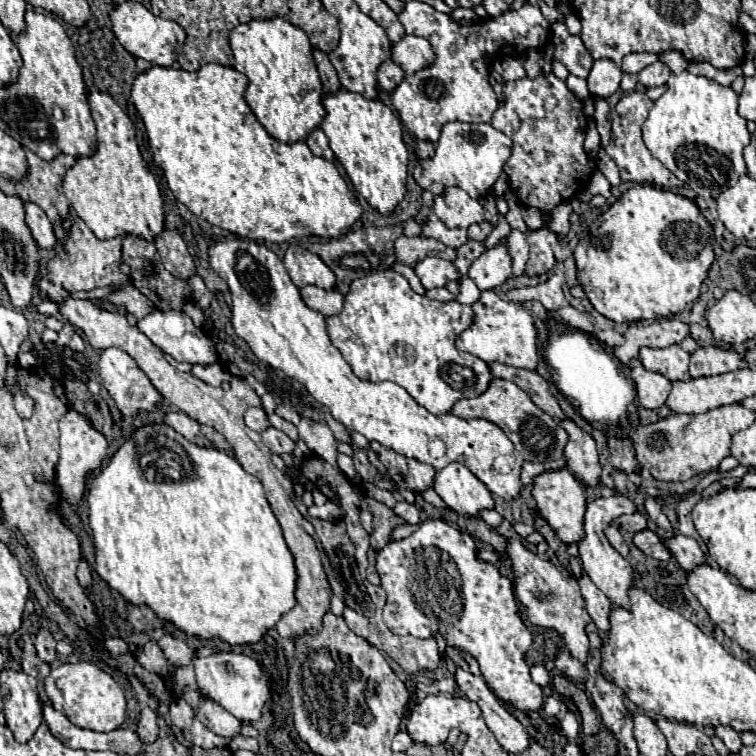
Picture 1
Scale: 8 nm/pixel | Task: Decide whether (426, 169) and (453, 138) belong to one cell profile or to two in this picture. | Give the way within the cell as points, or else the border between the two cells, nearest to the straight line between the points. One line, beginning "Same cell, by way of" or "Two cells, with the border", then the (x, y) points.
Same cell, by way of (431, 169)

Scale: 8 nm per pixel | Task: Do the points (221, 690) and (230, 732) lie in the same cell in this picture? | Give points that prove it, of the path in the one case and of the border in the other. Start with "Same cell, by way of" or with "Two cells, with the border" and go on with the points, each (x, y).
Two cells, with the border (201, 695), (206, 697), (207, 701), (214, 701), (216, 704), (219, 704), (224, 710), (227, 710), (232, 716), (243, 722), (243, 724)

